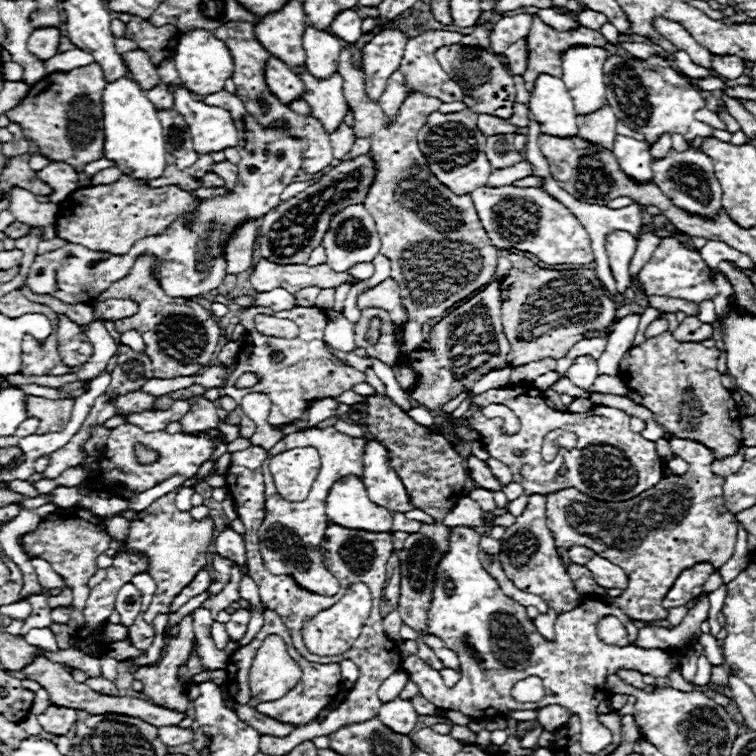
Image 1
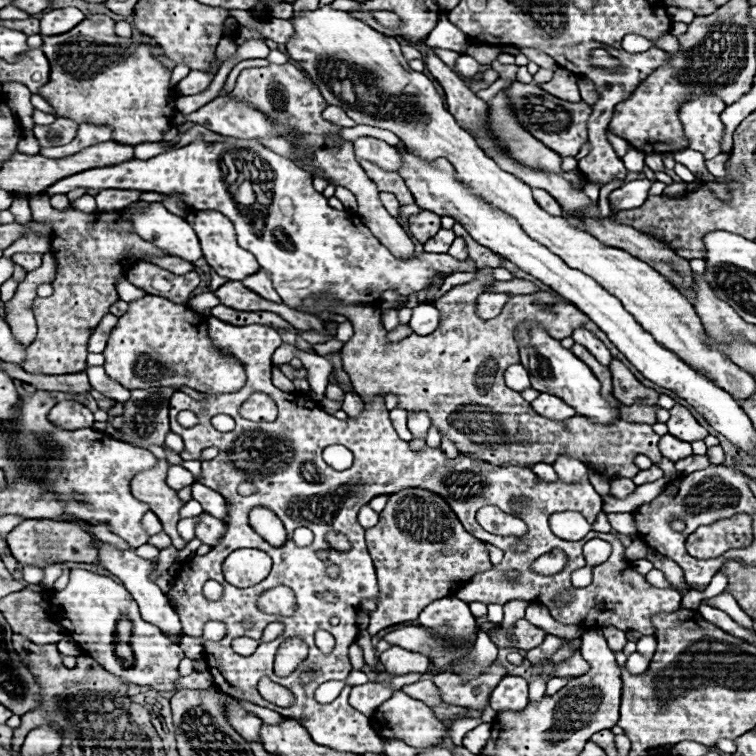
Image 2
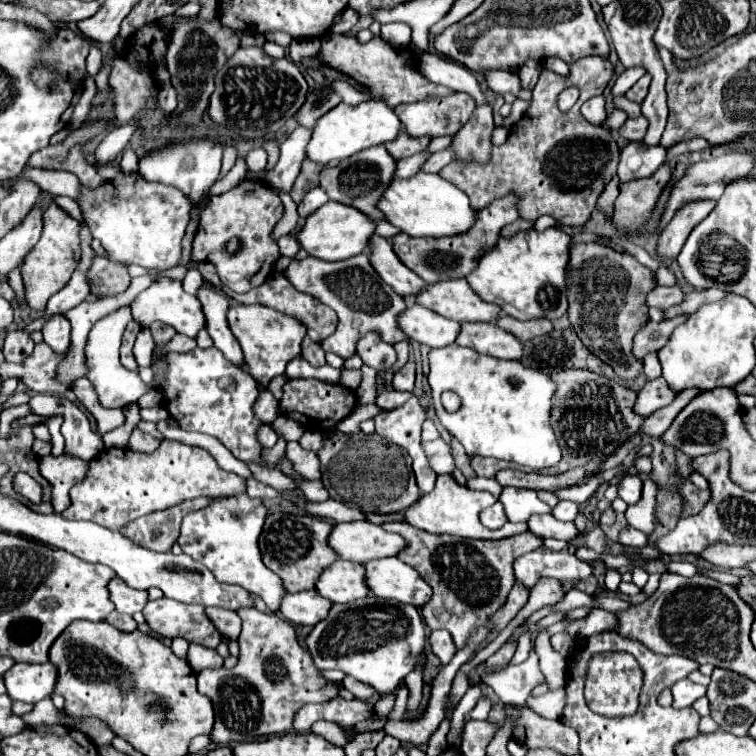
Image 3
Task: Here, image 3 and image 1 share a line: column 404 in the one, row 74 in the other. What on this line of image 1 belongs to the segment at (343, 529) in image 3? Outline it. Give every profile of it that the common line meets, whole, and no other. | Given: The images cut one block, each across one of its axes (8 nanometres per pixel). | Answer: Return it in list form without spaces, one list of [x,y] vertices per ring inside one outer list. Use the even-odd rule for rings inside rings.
[[[540,74],[532,90],[528,110],[538,118],[542,134],[578,136],[574,102],[560,78]]]

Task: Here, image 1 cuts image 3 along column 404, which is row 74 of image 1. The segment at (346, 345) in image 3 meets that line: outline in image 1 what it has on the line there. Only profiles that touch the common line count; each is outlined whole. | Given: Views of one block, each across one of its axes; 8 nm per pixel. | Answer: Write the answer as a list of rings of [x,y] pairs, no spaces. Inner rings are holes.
[[[304,70],[302,80],[306,84],[306,94],[302,98],[310,104],[312,116],[322,122],[328,134],[332,134],[348,112],[348,104],[342,96],[342,76],[336,72],[328,80],[316,80]]]

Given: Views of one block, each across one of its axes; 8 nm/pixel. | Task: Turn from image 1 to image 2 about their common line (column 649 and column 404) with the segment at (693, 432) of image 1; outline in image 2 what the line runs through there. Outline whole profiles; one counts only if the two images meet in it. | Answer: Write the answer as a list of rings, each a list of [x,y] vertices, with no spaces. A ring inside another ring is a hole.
[[[490,266],[478,268],[476,278],[466,284],[452,286],[444,296],[436,298],[434,306],[440,311],[442,320],[432,334],[410,334],[398,344],[390,344],[386,340],[388,332],[382,328],[380,312],[374,306],[342,304],[332,296],[308,296],[302,302],[302,308],[310,312],[334,310],[352,322],[353,336],[344,344],[340,356],[342,368],[348,372],[354,392],[362,400],[370,400],[378,396],[378,392],[382,396],[392,392],[398,396],[400,408],[408,412],[426,410],[440,434],[456,442],[462,454],[478,456],[496,466],[528,468],[540,460],[554,464],[560,454],[566,454],[578,460],[590,460],[590,464],[610,480],[618,476],[634,478],[634,474],[638,474],[638,468],[634,466],[634,458],[638,454],[644,454],[658,464],[662,458],[658,452],[660,436],[650,424],[628,424],[624,420],[616,420],[614,424],[596,424],[586,416],[572,416],[570,420],[556,422],[536,414],[520,392],[514,392],[504,384],[504,370],[510,364],[520,362],[514,330],[520,320],[534,320],[546,326],[550,336],[562,340],[572,336],[576,328],[584,326],[588,316],[576,306],[556,300],[548,292],[536,292],[534,296],[512,294],[496,318],[482,320],[476,314],[476,300],[480,294],[490,292],[494,282],[496,278],[492,276]],[[534,300],[550,304],[552,312],[542,310]]]

